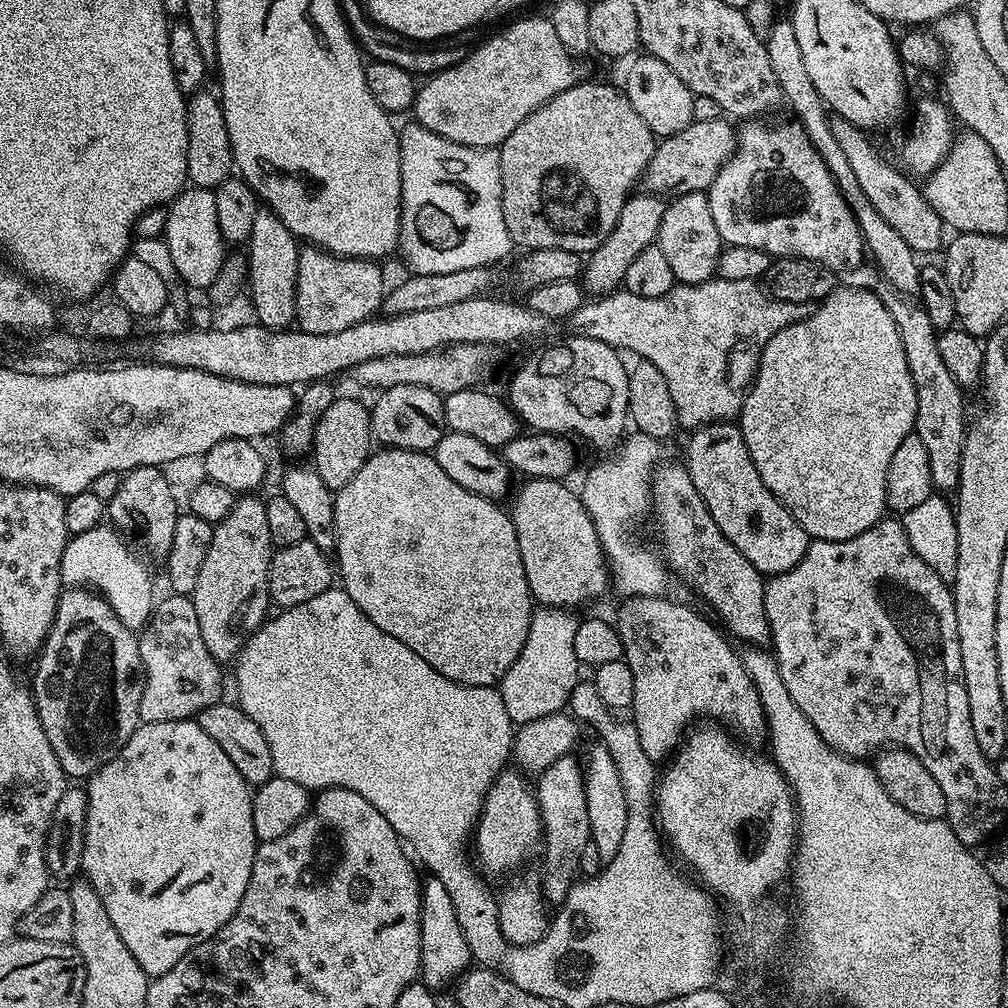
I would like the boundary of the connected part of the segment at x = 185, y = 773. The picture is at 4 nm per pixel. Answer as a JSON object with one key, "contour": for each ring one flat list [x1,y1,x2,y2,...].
{"contour":[[195,719,167,720,166,722,154,722,153,724,141,723,134,730,134,734,118,750,118,754,106,766,99,768,94,775,87,777,86,791,88,793,88,809,86,810,86,838,82,850,82,862,80,872,83,879,91,882,92,889,102,898,102,906,106,906,106,914,110,914,110,922,114,922,114,930,122,942,130,949,130,954,138,958,138,966,150,978,166,974,178,963,181,958,194,946,206,942,211,936,216,936,226,922,238,910,242,902,242,894,246,894,246,886,250,886,250,874,254,866,254,854,258,847,258,841,254,834,254,814,252,813,252,792,250,785,244,781,242,774,238,774,234,762,230,757,198,726]]}

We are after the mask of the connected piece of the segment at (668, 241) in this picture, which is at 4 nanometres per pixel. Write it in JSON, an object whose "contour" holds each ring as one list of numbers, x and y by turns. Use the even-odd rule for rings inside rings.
{"contour":[[681,192,667,201,662,214,662,226,656,235,656,244,666,254,674,278,682,284,701,284,713,279,720,267,722,241,714,217,710,214,710,202,702,192]]}

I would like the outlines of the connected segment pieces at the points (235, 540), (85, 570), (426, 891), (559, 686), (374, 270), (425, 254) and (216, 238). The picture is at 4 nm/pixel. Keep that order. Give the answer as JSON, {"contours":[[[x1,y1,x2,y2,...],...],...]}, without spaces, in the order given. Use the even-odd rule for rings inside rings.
{"contours":[[[244,494,235,506,212,529,210,550,202,562,202,571,191,597,202,629,202,642,215,660,235,661,245,640,269,615,268,567,274,547,271,542,266,504,256,494],[268,612,268,613,267,613]],[[111,526,86,530,86,534,71,537,62,554,60,582,70,588,91,588,99,592,124,625,140,630,152,617,152,572,123,539,127,540]],[[429,875,420,890,420,970,423,983,433,990,439,990,464,975,470,967,472,955,466,946,466,934,458,926,454,905,446,886,438,878]],[[543,606,533,611,522,654,514,658,514,666,506,670,498,685,506,714,510,714,513,725,534,722,534,718,544,718,568,708,574,686,582,676,582,665,574,654,575,631,579,619,572,615,567,609]],[[315,246,301,247,296,279,296,319,299,331,310,334,334,334,363,320,373,319,381,311,386,283,375,260,360,260,356,256,335,256]],[[409,122,400,133,400,177,402,178,402,198,400,199,400,239,399,255,404,255,406,263,415,274,450,274,453,270,470,270,474,266,496,266,514,251,510,230,506,230,506,218,502,214,502,174,500,173,500,154,496,148,471,148,458,142,450,142,444,136,434,134,421,124]],[[188,186,171,201,169,212,166,212,166,230,162,239,170,248,178,274,193,289,207,290,211,286,226,255,226,245,218,230,215,197,213,189]]]}

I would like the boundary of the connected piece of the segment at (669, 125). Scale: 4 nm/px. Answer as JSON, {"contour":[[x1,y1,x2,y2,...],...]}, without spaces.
{"contour":[[640,54,632,62,628,68,628,77,622,83,622,91,628,97,630,106,638,110,638,118,650,126,652,135,657,138,673,136,686,130,686,126,692,124,694,114,694,94,686,82,682,82,682,78,678,78,678,74,674,74,666,62,653,56]]}

